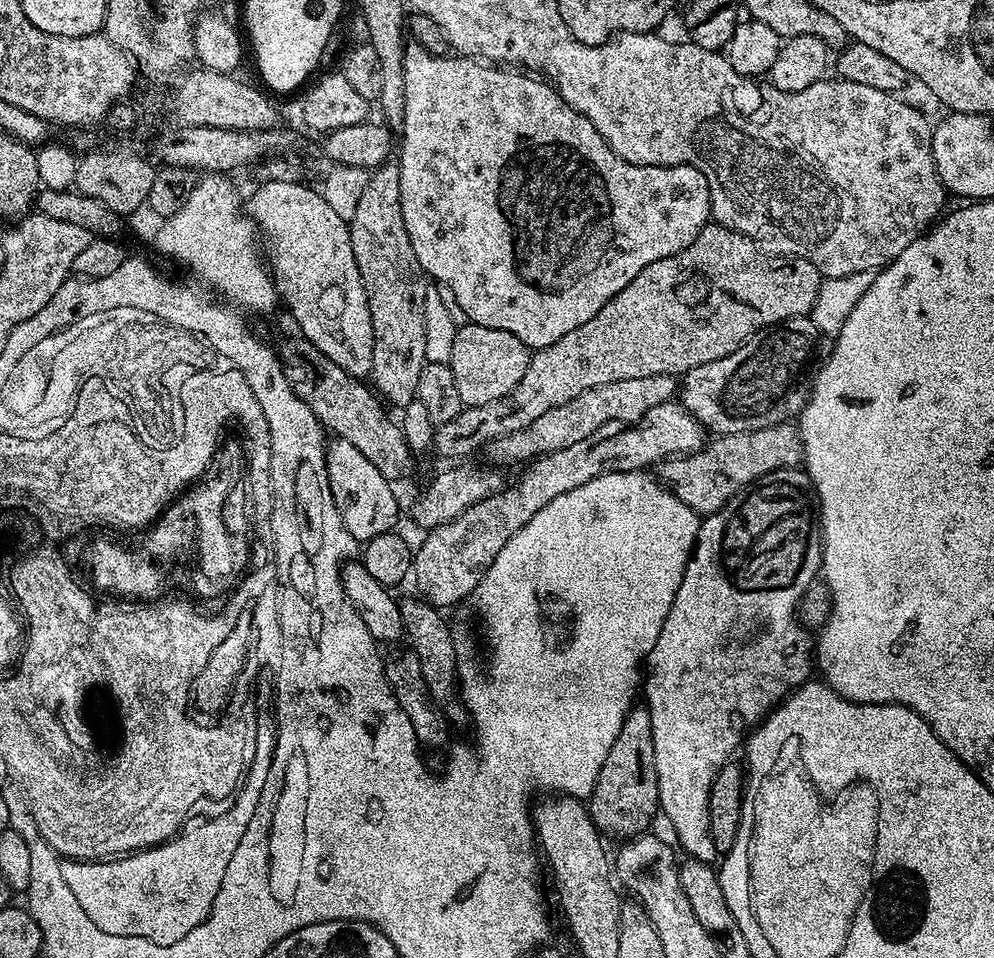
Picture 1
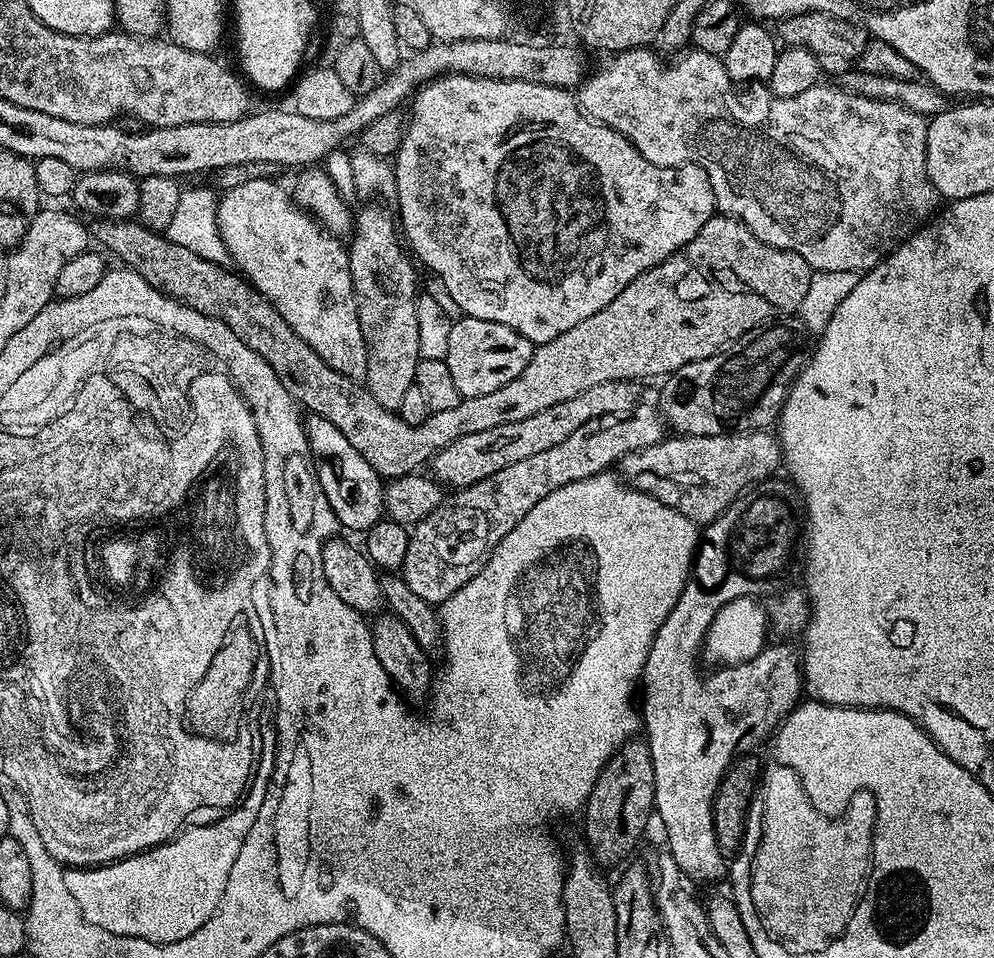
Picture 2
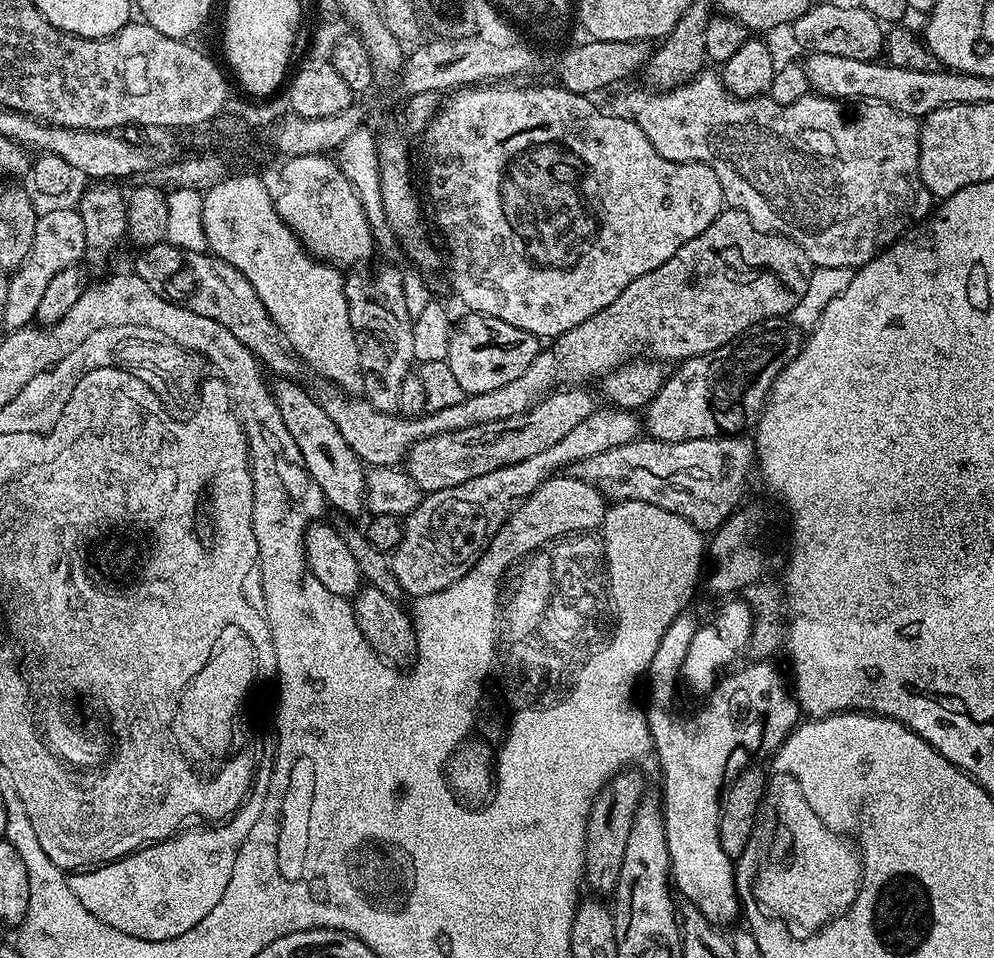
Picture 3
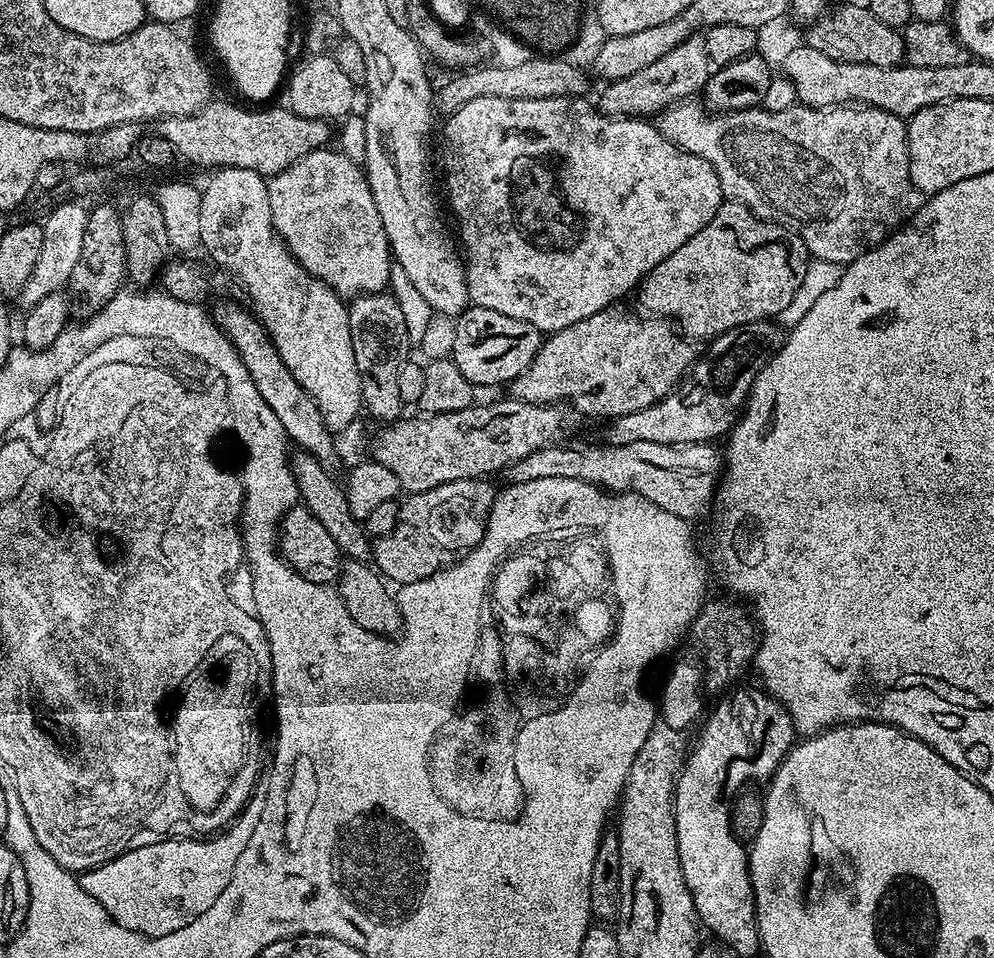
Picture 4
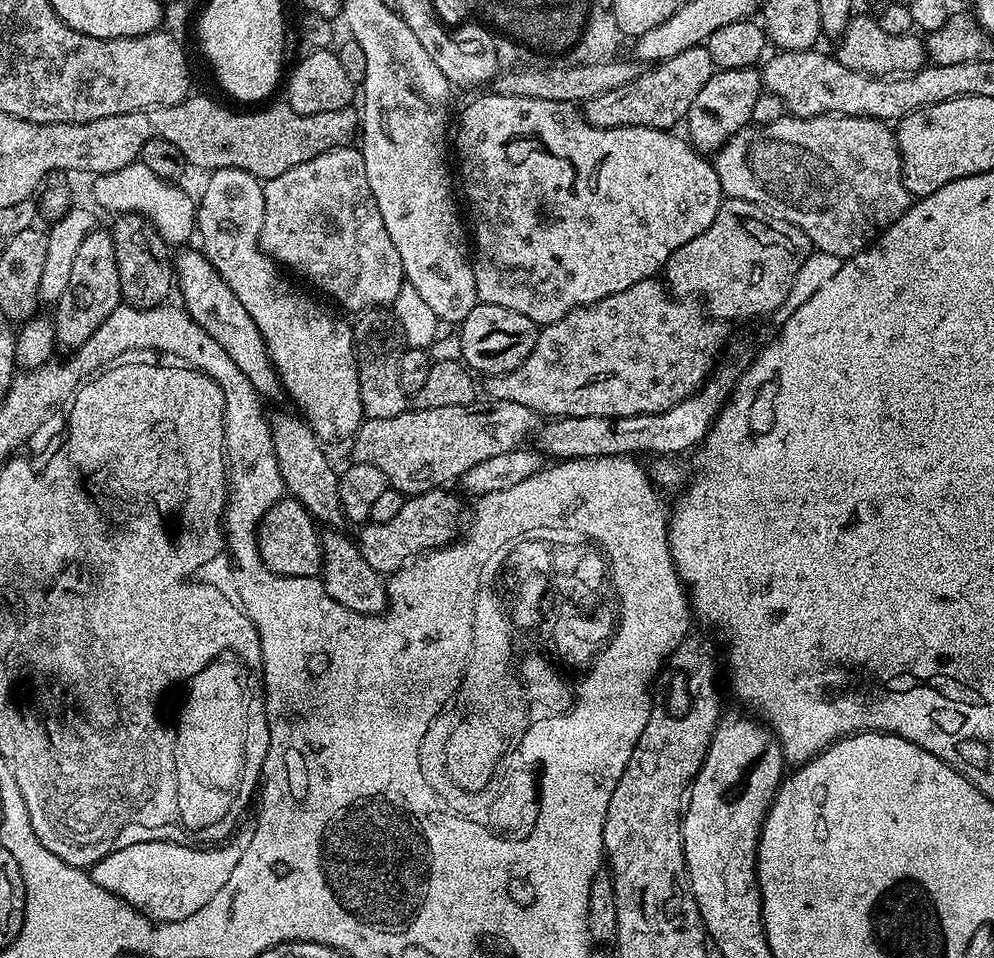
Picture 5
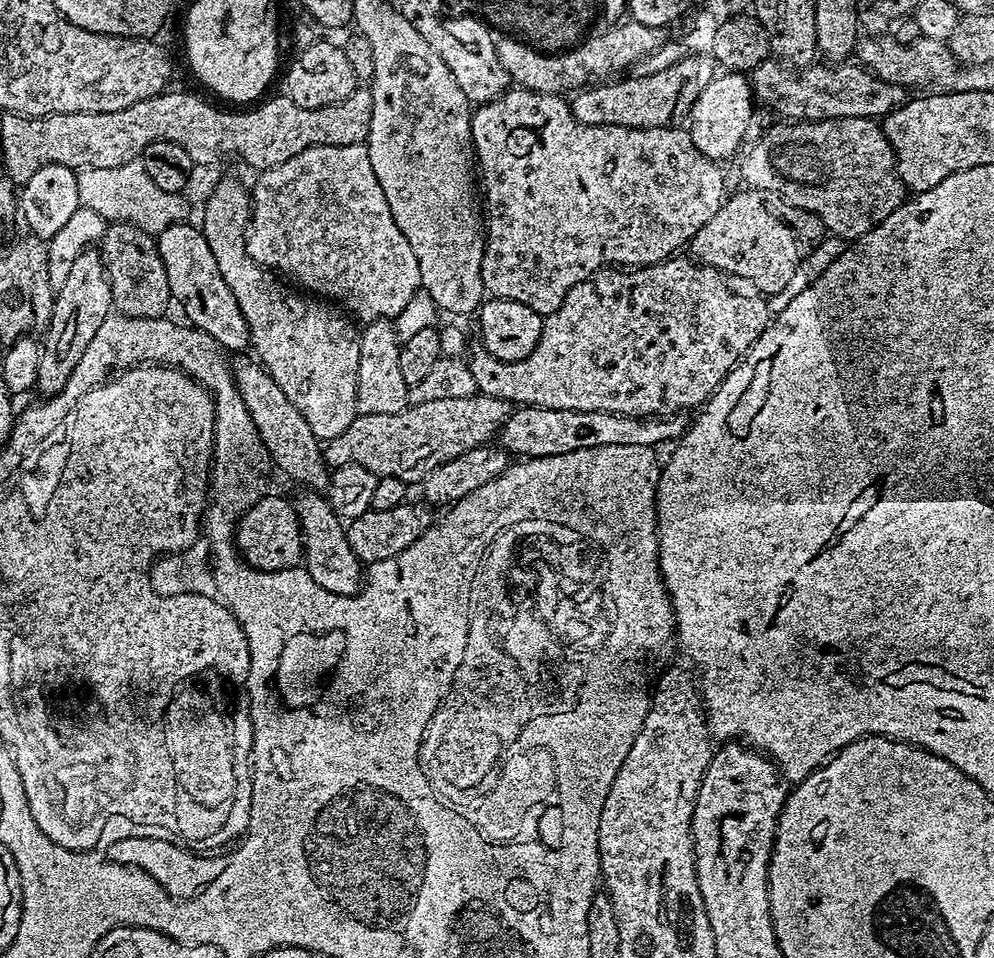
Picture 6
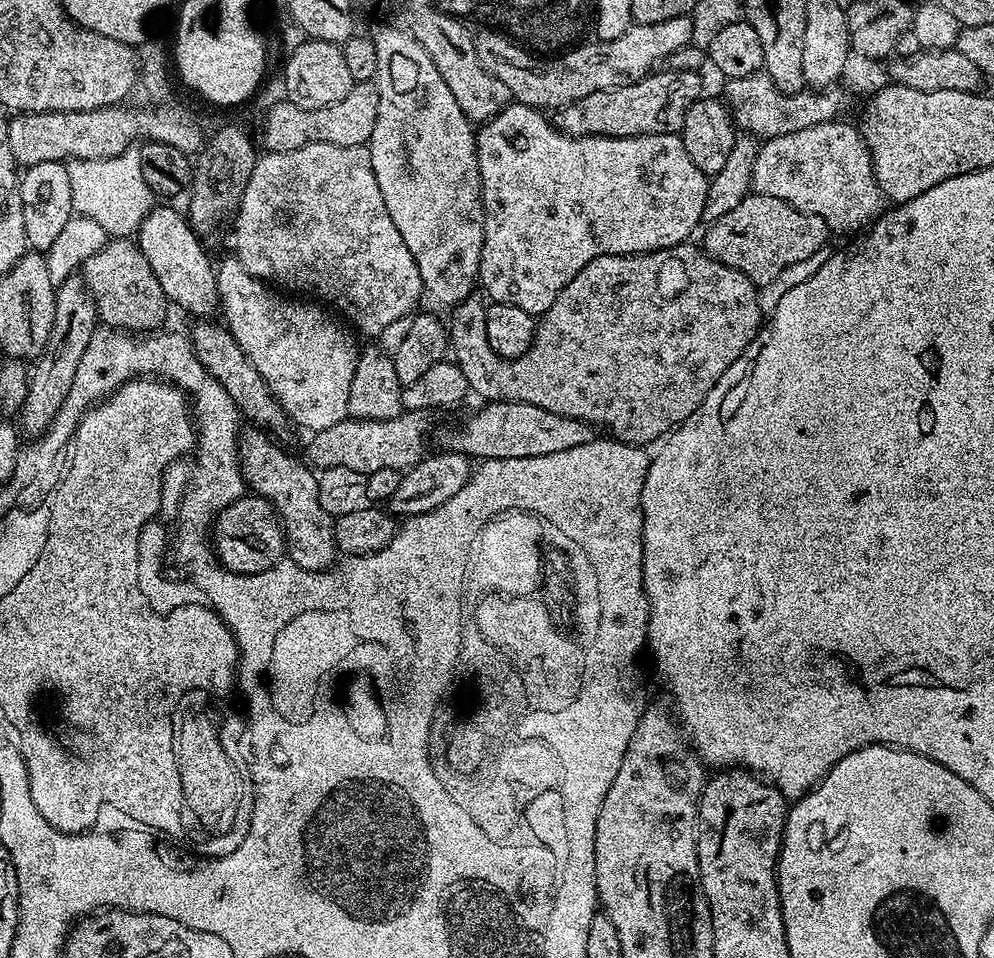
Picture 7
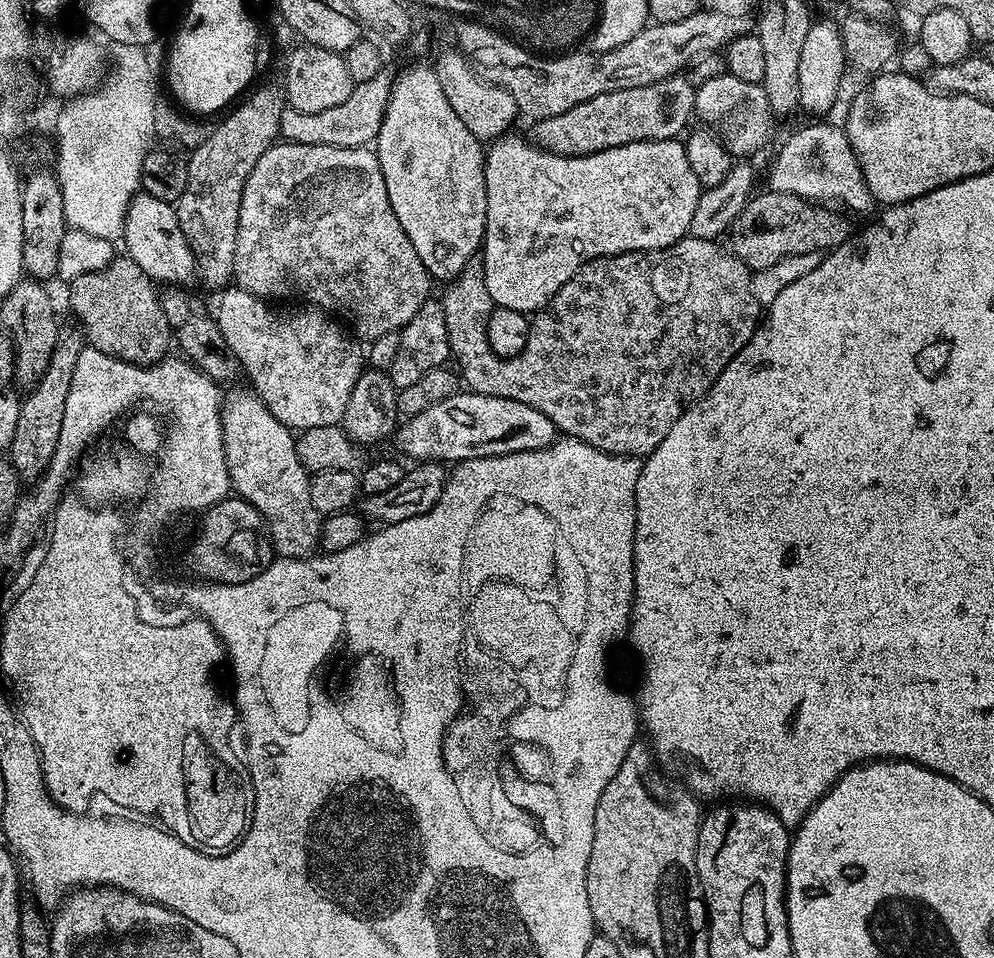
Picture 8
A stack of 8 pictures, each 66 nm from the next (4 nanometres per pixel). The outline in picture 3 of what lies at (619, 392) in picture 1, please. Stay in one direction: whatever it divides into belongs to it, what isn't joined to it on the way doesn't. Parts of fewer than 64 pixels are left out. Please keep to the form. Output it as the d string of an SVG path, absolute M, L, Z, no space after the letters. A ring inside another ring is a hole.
M568 386L553 391L528 411L512 418L427 436L408 449L406 471L410 478L414 478L421 493L427 494L446 490L450 486L462 486L462 482L482 478L482 474L490 474L490 470L534 458L534 454L542 454L542 450L550 450L550 446L562 442L562 438L566 438L578 422L586 422L586 418L590 418L592 411L598 407L598 400L584 388Z

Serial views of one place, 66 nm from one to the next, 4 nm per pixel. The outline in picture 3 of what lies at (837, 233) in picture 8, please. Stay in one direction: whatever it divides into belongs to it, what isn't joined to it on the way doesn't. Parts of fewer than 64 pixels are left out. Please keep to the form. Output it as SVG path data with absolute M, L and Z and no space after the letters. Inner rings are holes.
M725 207L724 211L718 214L718 218L714 218L714 222L710 222L710 226L706 226L706 230L702 230L702 234L698 234L698 238L690 238L690 242L686 242L686 246L682 246L682 250L678 250L678 254L674 254L674 258L666 258L666 262L662 262L662 266L658 266L658 270L650 270L650 274L642 274L642 278L634 278L634 282L630 282L630 286L626 286L626 290L622 290L622 294L618 294L618 298L614 298L614 302L610 302L610 306L606 306L606 310L598 310L598 314L594 314L594 318L586 318L586 322L582 322L574 330L566 330L566 334L555 337L549 343L552 345L549 348L547 345L547 347L541 350L534 358L534 362L530 362L530 366L526 366L526 370L522 370L522 374L518 374L518 378L514 378L514 382L506 382L506 386L498 386L498 390L486 390L486 394L474 394L473 396L465 395L464 401L458 406L446 406L446 410L428 412L419 418L401 418L399 415L391 412L383 412L373 406L369 400L363 399L356 394L342 392L335 384L327 382L320 382L320 385L314 388L314 395L316 402L322 406L322 410L326 410L326 414L330 414L330 418L334 421L334 426L338 426L338 431L342 434L342 438L346 438L350 450L354 450L354 454L361 462L374 468L391 468L399 465L405 459L408 449L413 444L418 443L419 440L425 440L427 436L437 436L443 432L460 430L466 426L496 422L502 418L512 418L522 414L534 407L539 400L543 400L545 396L549 395L550 389L553 386L576 386L583 383L586 378L594 376L597 376L597 378L603 377L611 372L612 369L620 368L621 365L628 363L629 360L641 357L643 354L657 362L669 362L668 360L683 362L692 356L710 354L722 346L731 344L747 328L752 328L755 324L762 323L763 320L775 320L787 317L794 310L794 306L798 306L802 294L806 294L806 282L808 281L809 274L812 273L813 267L813 264L806 258L806 254L793 240L787 240L785 236L778 236L770 232L758 230L754 226L754 222L750 222L750 218L744 212L740 212L736 208Z

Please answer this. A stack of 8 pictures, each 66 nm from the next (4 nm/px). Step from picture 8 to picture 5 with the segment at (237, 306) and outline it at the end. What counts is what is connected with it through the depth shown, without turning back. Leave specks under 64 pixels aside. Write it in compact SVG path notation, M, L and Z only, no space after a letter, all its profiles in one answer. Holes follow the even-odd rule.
M217 168L204 184L204 193L198 196L196 209L196 232L199 247L204 256L218 270L218 274L234 290L234 298L246 306L258 334L266 344L272 365L280 376L280 387L300 407L299 415L312 428L312 433L325 446L335 440L351 441L366 417L362 410L362 398L358 390L358 368L356 367L356 345L352 342L352 330L336 316L331 316L320 304L315 304L304 292L299 292L287 275L280 276L281 269L260 249L260 231L264 213L264 185L246 170Z

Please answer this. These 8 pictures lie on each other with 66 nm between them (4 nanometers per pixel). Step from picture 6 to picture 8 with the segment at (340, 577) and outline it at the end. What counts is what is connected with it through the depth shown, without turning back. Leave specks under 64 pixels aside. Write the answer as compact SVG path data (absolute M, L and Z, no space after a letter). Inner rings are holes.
M229 387L223 393L220 405L222 446L226 454L226 470L230 474L232 483L231 491L239 499L250 502L254 510L258 510L258 514L264 520L265 528L268 529L268 539L272 541L277 557L289 556L289 561L303 561L320 548L322 514L314 510L314 502L310 499L310 473L298 458L296 436L293 429L287 428L285 424L278 422L278 418L274 418L274 414L270 414L260 395L253 392L251 387L236 387Z

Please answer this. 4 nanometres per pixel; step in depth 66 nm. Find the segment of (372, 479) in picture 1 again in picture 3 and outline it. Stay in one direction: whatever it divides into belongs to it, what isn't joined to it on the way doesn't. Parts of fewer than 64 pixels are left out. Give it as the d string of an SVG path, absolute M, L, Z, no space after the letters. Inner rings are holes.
M280 378L271 385L272 396L276 399L278 410L282 414L282 422L286 422L286 430L294 438L294 444L302 454L305 466L318 485L321 494L329 505L332 504L340 512L348 516L356 516L366 508L364 499L365 465L350 450L346 438L334 426L334 421L326 410L316 402L316 397L311 391L302 388L295 379Z

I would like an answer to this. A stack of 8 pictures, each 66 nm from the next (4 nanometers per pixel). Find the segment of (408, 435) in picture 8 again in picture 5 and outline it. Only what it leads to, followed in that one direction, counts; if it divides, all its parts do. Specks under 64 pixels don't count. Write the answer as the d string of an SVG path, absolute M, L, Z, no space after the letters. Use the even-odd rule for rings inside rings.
M729 339L726 344L726 351L722 359L713 367L709 377L704 381L700 391L692 393L682 402L670 406L665 412L654 414L638 414L637 416L561 416L547 421L548 424L539 429L540 436L539 451L545 457L555 458L557 461L568 460L589 460L595 456L631 456L635 457L636 452L653 452L656 456L672 456L675 452L684 452L694 444L699 445L705 434L712 429L712 423L716 421L716 415L724 409L739 382L740 376L748 369L748 365L754 359L754 347L748 340Z

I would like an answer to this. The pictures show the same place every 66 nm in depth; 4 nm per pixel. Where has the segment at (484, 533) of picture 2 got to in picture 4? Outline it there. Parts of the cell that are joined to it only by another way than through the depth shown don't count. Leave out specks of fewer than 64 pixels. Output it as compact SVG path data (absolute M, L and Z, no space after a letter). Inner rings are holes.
M488 478L459 480L434 486L434 490L411 493L407 497L408 501L400 504L400 521L394 526L394 530L390 530L390 534L385 536L375 537L370 560L376 571L384 577L385 581L393 585L416 586L428 576L433 576L440 568L457 564L467 552L478 546L478 542L482 542L488 525L488 515L498 495L498 488L495 488L492 482Z

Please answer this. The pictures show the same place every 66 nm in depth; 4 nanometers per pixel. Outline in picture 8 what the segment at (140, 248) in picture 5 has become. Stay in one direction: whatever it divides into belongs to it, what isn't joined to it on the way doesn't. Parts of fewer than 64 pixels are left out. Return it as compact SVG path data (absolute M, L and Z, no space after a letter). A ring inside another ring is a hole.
M126 254L117 255L108 266L102 270L94 270L94 274L82 274L82 278L74 278L67 285L68 300L72 303L72 312L80 316L79 327L82 329L85 341L91 347L98 348L119 360L131 364L151 366L159 364L169 355L168 343L173 343L172 327L166 322L166 314L162 314L162 302L157 281L151 280Z

